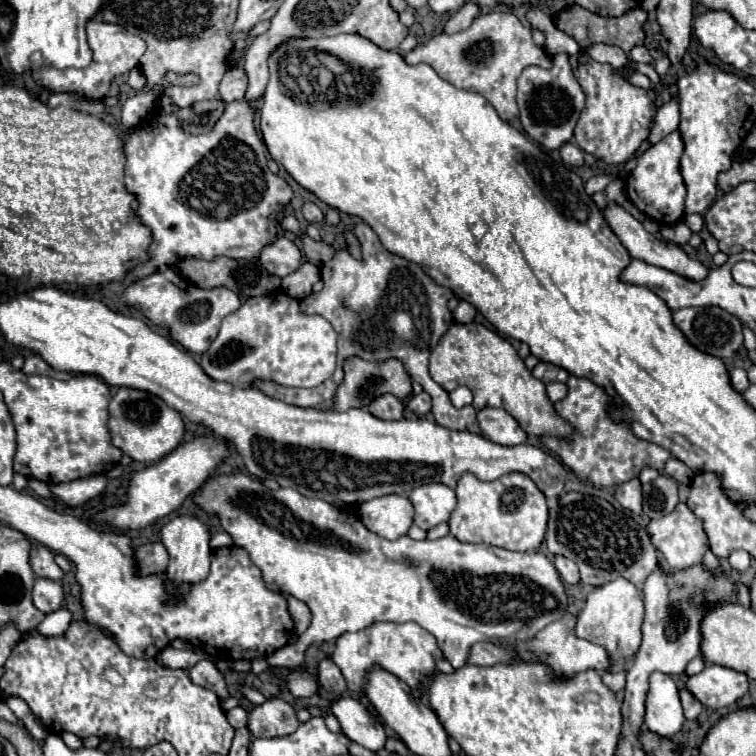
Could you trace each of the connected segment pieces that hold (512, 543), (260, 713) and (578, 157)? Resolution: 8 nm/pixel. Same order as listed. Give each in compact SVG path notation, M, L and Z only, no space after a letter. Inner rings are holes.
M463 473L457 483L457 509L451 513L451 535L465 543L487 543L511 551L533 551L547 529L547 503L537 485L523 473L509 473L495 481L479 481Z
M279 697L265 699L265 703L253 707L247 721L253 737L283 737L293 733L299 725L295 709Z
M565 143L559 151L561 151L561 157L563 157L563 161L567 165L573 165L573 167L581 167L583 165L583 151L577 145Z

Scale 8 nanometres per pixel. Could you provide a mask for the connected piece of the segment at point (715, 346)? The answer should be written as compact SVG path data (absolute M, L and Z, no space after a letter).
M687 307L673 311L675 325L703 353L727 359L743 347L741 321L721 307Z

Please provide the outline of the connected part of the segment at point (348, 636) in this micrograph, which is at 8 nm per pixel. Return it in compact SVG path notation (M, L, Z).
M375 623L355 633L343 633L337 639L337 653L333 653L333 661L341 669L349 691L361 691L371 665L379 665L405 681L413 689L415 697L419 697L417 685L435 671L437 659L443 659L443 653L437 647L435 637L417 623Z

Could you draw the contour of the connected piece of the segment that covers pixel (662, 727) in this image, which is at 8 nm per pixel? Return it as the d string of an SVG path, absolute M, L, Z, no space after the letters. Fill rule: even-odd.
M655 671L649 679L649 695L647 695L647 713L645 725L651 733L659 737L671 737L683 727L683 711L677 687L673 679L665 673Z

